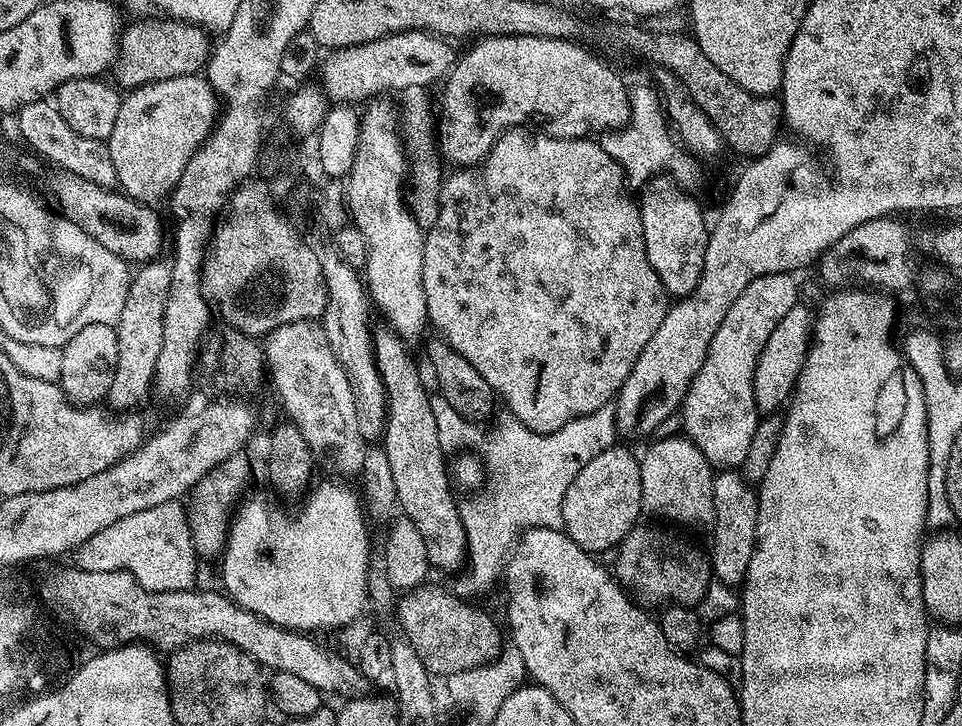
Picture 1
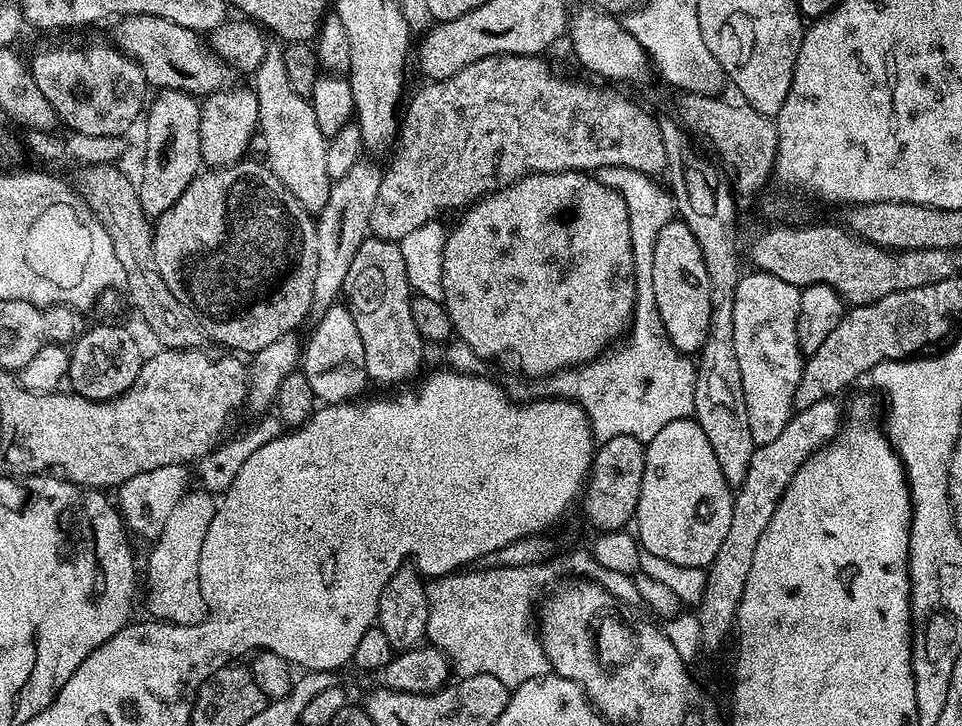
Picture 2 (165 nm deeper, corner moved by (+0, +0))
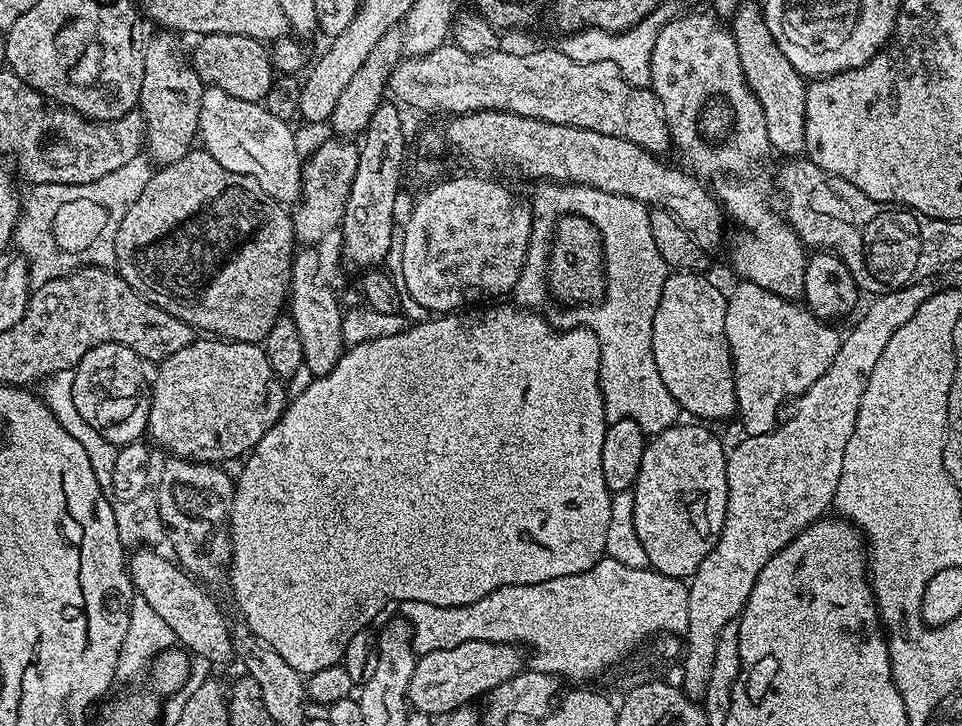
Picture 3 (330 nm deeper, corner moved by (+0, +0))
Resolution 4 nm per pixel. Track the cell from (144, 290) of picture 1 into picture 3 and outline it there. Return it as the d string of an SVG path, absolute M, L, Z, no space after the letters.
M168 30L157 33L144 46L144 73L138 111L144 117L147 155L157 165L163 166L178 162L178 158L193 151L199 133L199 106L206 85L186 59L185 53L184 56L180 53L180 44L176 41L179 39Z

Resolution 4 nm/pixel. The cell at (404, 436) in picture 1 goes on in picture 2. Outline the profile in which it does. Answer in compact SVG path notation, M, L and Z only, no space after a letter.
M369 235L350 261L342 296L362 338L367 379L373 385L407 385L424 360L426 341L414 324L411 313L413 295L399 243Z

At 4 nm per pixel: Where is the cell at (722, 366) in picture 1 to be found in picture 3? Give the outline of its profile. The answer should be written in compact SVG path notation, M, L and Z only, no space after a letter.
M737 283L733 292L727 293L726 306L726 338L732 351L732 365L736 375L736 407L738 420L744 423L744 432L749 436L766 434L773 431L778 423L776 415L780 407L793 398L801 396L826 370L830 362L834 362L834 354L838 354L841 333L835 332L831 323L820 320L795 300L774 294L757 284Z

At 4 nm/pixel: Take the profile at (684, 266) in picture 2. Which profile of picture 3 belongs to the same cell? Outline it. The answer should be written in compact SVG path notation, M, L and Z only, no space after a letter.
M673 271L662 286L658 310L654 310L652 349L658 374L681 409L700 422L728 420L737 415L736 375L730 342L726 338L728 297L699 271Z

